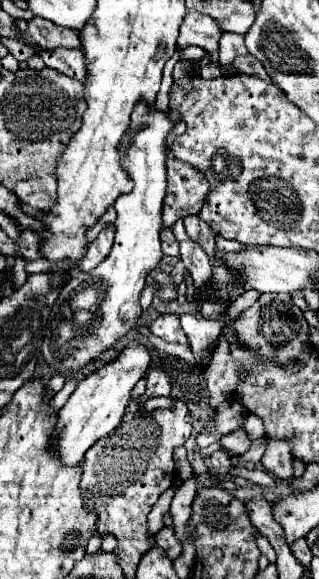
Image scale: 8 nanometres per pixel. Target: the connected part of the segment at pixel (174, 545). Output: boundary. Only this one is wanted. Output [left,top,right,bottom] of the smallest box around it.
[156,526,182,560]

